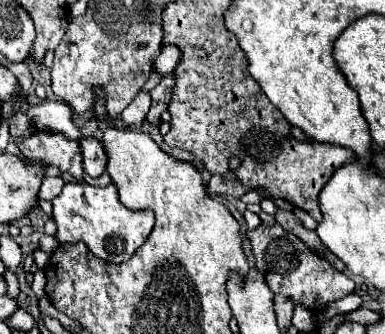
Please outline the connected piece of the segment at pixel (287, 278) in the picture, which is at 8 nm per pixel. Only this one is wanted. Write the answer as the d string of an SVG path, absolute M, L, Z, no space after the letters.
M260 225L246 233L252 253L256 259L256 269L264 275L266 285L272 293L286 295L294 305L302 303L310 311L322 311L330 301L338 301L354 291L354 281L336 271L324 257L310 251L296 235L284 231L278 225Z

